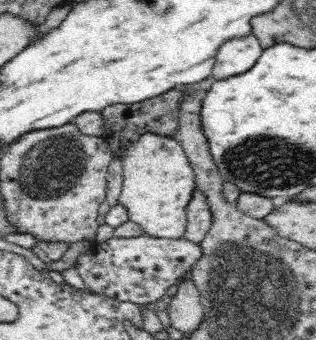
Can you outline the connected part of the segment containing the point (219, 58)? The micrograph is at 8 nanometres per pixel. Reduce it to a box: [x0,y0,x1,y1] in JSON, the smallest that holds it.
[212,35,264,80]

